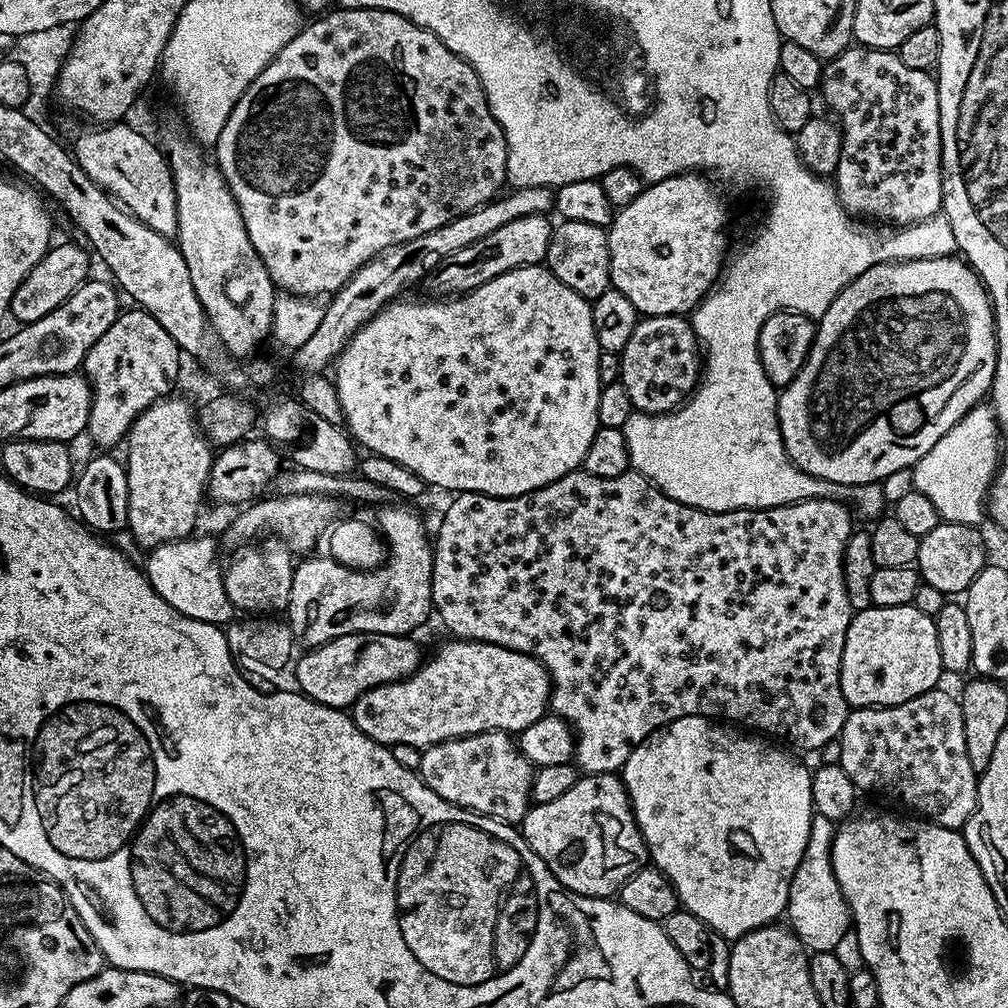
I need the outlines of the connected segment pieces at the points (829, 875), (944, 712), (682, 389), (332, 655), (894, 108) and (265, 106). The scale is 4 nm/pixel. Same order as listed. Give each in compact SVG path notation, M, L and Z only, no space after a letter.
M813 815L807 848L791 880L788 904L785 908L791 931L796 933L800 943L811 953L835 951L839 939L852 926L851 912L833 874L831 850L835 833L833 821L825 816Z
M937 686L889 708L852 708L838 737L841 744L841 770L861 793L877 792L943 828L963 829L976 809L978 774L966 754L966 730L962 730L962 706L955 695Z
M644 316L634 326L634 334L630 342L618 353L620 360L620 376L618 383L626 386L626 394L630 394L633 409L650 416L662 416L666 412L676 411L686 394L696 391L696 385L702 379L702 345L696 339L696 331L692 329L691 319L678 316Z
M355 632L332 639L316 649L305 651L304 656L295 661L297 689L311 700L319 702L320 705L341 710L349 709L366 690L404 680L417 671L423 663L424 654L421 654L417 642L412 639L414 638L409 635L382 635L377 632Z
M849 46L835 60L827 61L822 77L823 88L827 111L838 121L842 132L842 158L834 173L834 187L840 197L840 205L849 216L868 222L889 220L892 223L889 225L907 226L937 215L944 202L944 191L940 173L940 111L935 79L928 72L910 70L895 51Z
M340 6L313 20L316 21L309 28L308 25L301 27L297 36L270 61L266 66L266 70L262 70L262 74L258 74L258 78L254 78L254 82L250 82L250 86L242 94L242 98L238 98L238 102L234 106L230 118L226 118L226 126L222 126L222 134L216 139L214 145L214 151L216 151L214 163L220 169L220 173L224 175L224 181L227 182L228 188L234 194L234 198L238 202L238 210L242 214L242 222L246 226L246 234L250 238L254 250L258 250L258 258L262 258L262 262L266 266L266 270L277 289L294 296L328 298L339 292L340 287L363 264L370 262L377 254L386 251L390 246L401 244L407 240L418 238L427 232L438 230L447 220L452 220L455 216L465 216L467 212L472 212L475 208L480 208L482 205L488 203L489 200L494 200L497 196L501 195L508 178L508 143L504 137L502 126L496 121L491 108L488 107L488 96L484 92L484 87L476 71L461 56L454 54L447 48L429 28L418 26L412 20L408 20L397 12L387 12L386 10L378 10L377 8L346 8Z

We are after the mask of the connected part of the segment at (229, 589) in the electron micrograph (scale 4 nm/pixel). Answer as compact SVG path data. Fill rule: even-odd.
M277 539L267 540L269 541L262 543L261 546L245 547L248 549L242 551L225 569L226 594L234 608L241 613L252 616L270 616L285 611L289 604L290 586L293 585L295 572L293 553L289 551L286 544Z

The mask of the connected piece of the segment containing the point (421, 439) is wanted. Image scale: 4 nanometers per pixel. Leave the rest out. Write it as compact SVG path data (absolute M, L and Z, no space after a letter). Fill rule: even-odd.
M532 264L529 268L515 268L509 272L503 272L498 278L494 278L490 282L472 289L470 292L457 294L451 298L440 298L435 302L437 304L400 304L401 302L393 302L386 305L375 318L363 324L354 333L351 342L336 357L334 361L334 369L336 368L334 383L337 390L337 400L341 403L344 423L347 431L350 433L351 439L359 447L361 444L362 447L368 448L364 450L367 450L371 455L390 458L390 462L398 462L398 466L406 466L406 470L414 470L414 474L418 474L418 478L422 478L425 485L432 487L433 484L436 488L445 488L448 494L481 492L487 496L499 496L501 498L506 496L521 496L527 492L538 490L542 486L546 486L566 474L577 471L584 463L586 450L590 450L590 442L594 442L594 434L601 428L598 422L598 398L600 397L600 389L602 387L602 379L600 380L600 359L602 359L602 353L598 346L598 338L594 334L594 318L592 317L592 306L589 300L584 296L579 296L574 290L570 290L570 286L566 286L566 282L562 282L547 266Z

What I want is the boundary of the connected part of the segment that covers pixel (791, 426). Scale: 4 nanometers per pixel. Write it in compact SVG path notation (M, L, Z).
M955 255L935 256L921 260L901 260L875 264L857 280L852 280L830 302L828 309L818 317L816 337L810 346L804 364L796 377L779 389L776 401L776 417L780 423L782 442L786 446L788 459L800 471L829 480L835 484L876 484L883 482L894 470L912 468L938 442L940 432L936 419L944 412L944 407L952 400L952 395L979 370L983 364L995 365L996 333L991 299L980 283L980 277L972 271L963 259Z

